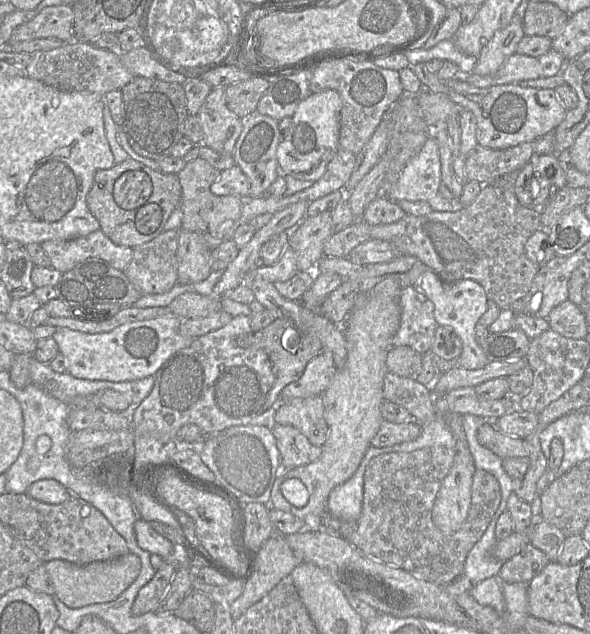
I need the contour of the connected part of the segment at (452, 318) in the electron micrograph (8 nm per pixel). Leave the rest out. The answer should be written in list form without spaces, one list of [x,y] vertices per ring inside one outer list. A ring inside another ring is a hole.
[[[428,269],[419,278],[417,288],[433,303],[434,318],[437,324],[451,328],[461,339],[462,352],[457,358],[457,366],[468,370],[485,367],[490,361],[475,340],[478,320],[487,309],[488,299],[483,287],[471,279],[445,282],[433,270]]]

